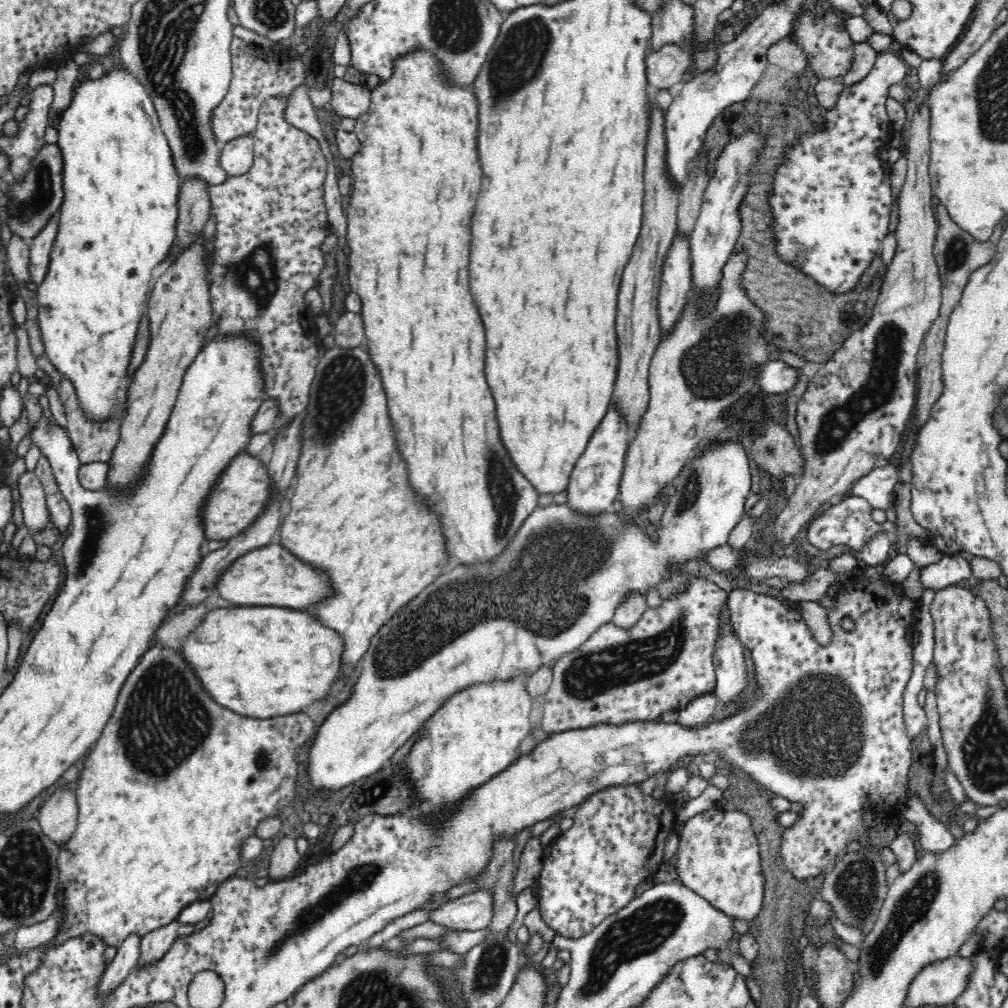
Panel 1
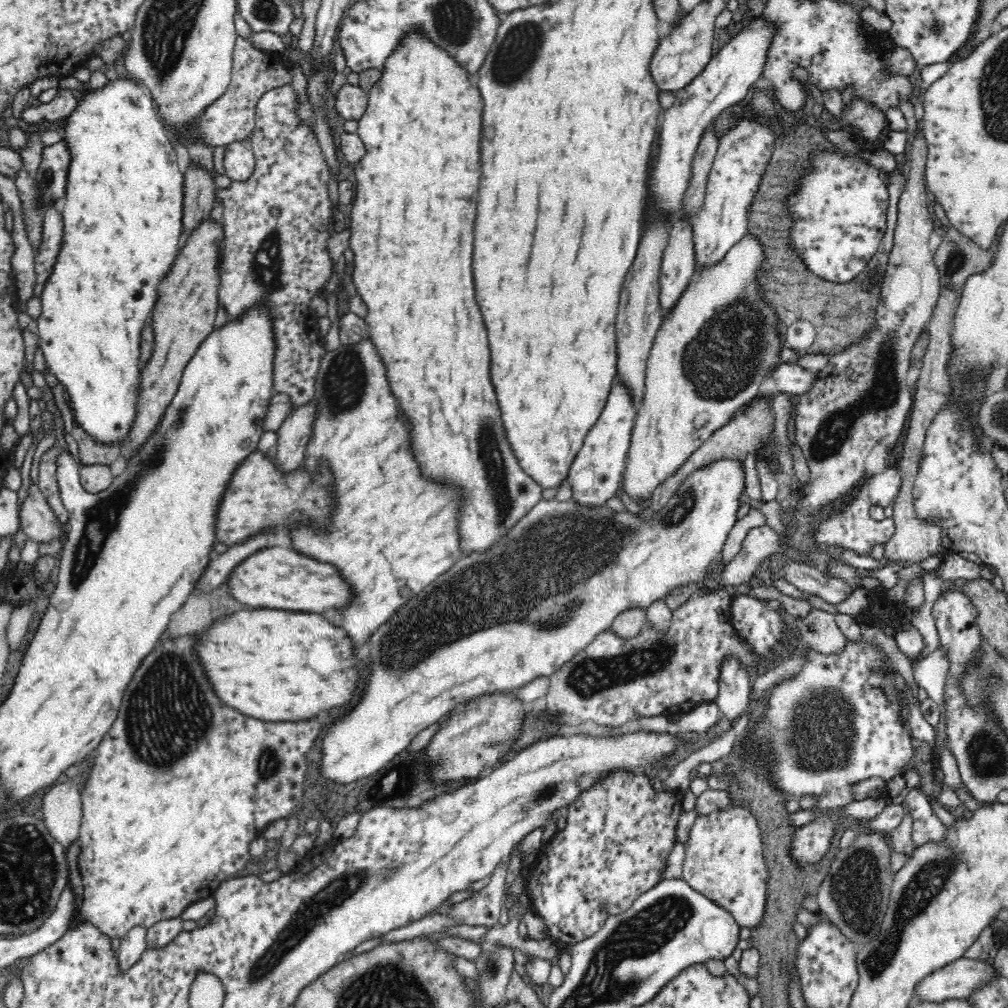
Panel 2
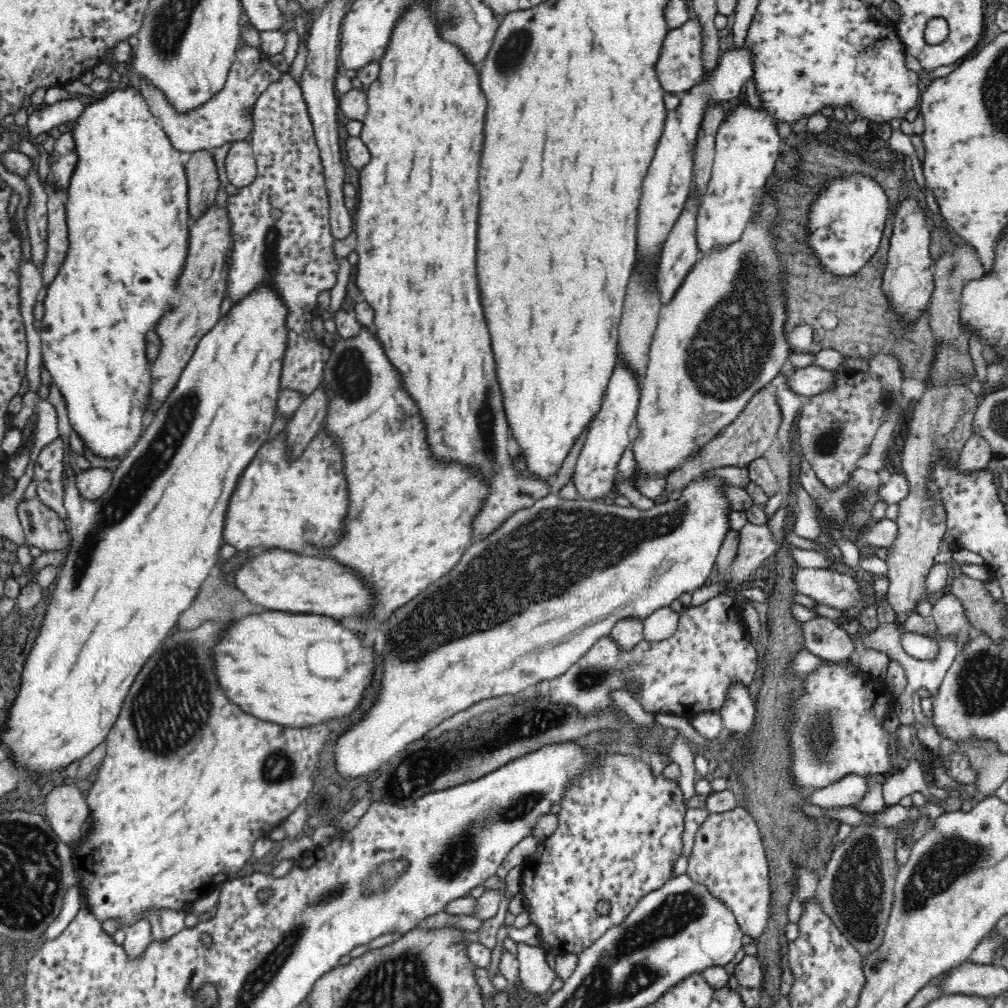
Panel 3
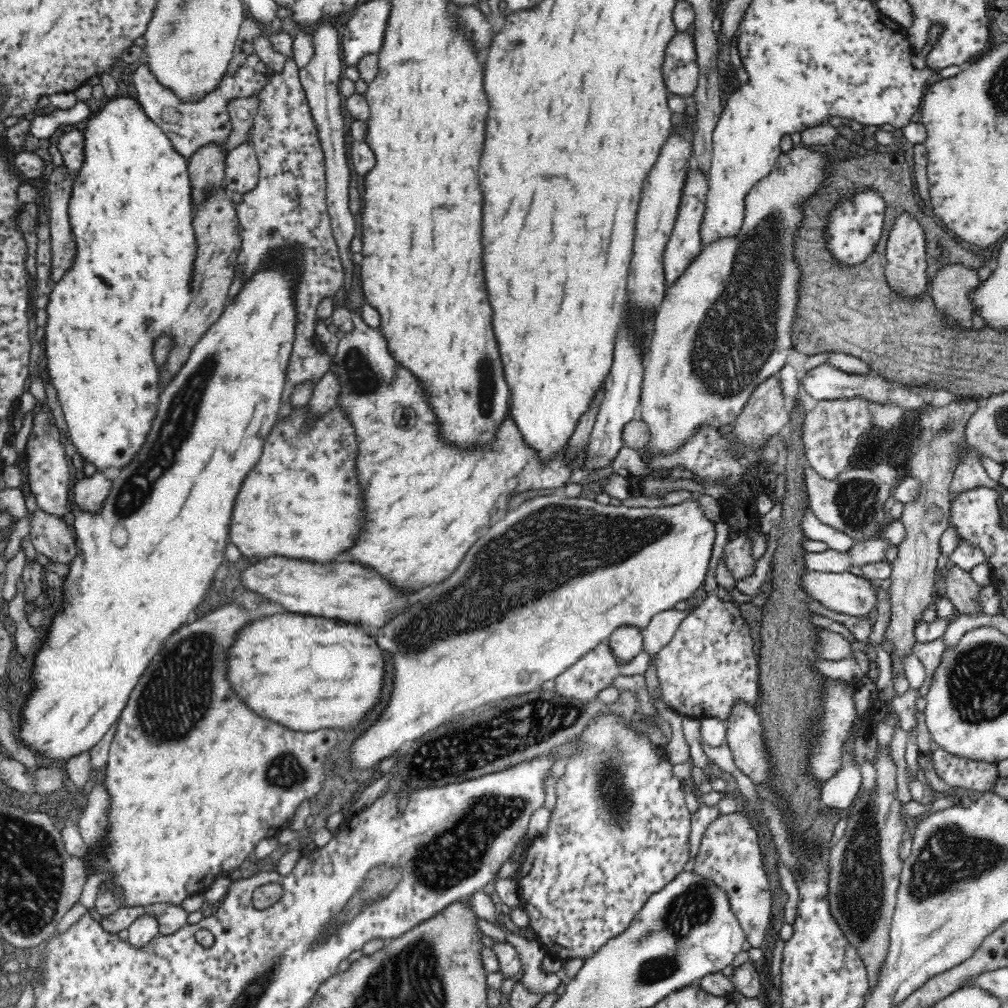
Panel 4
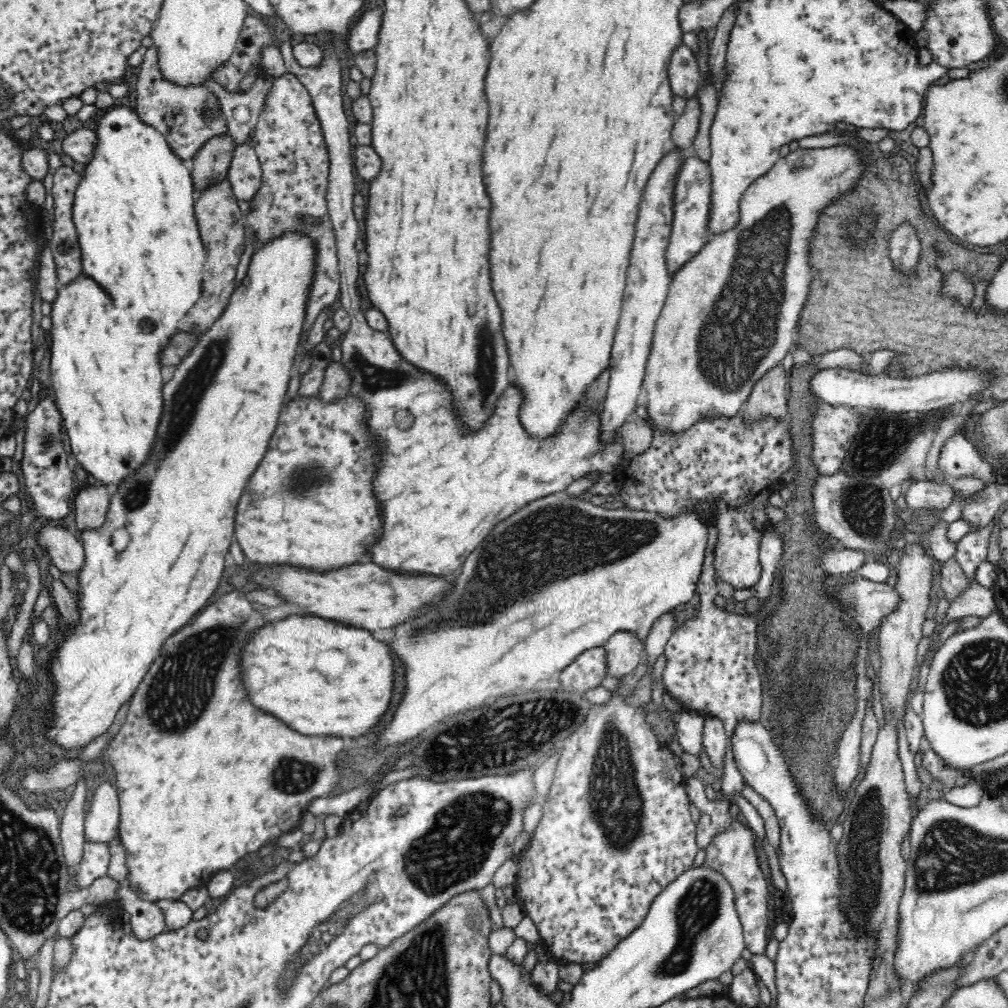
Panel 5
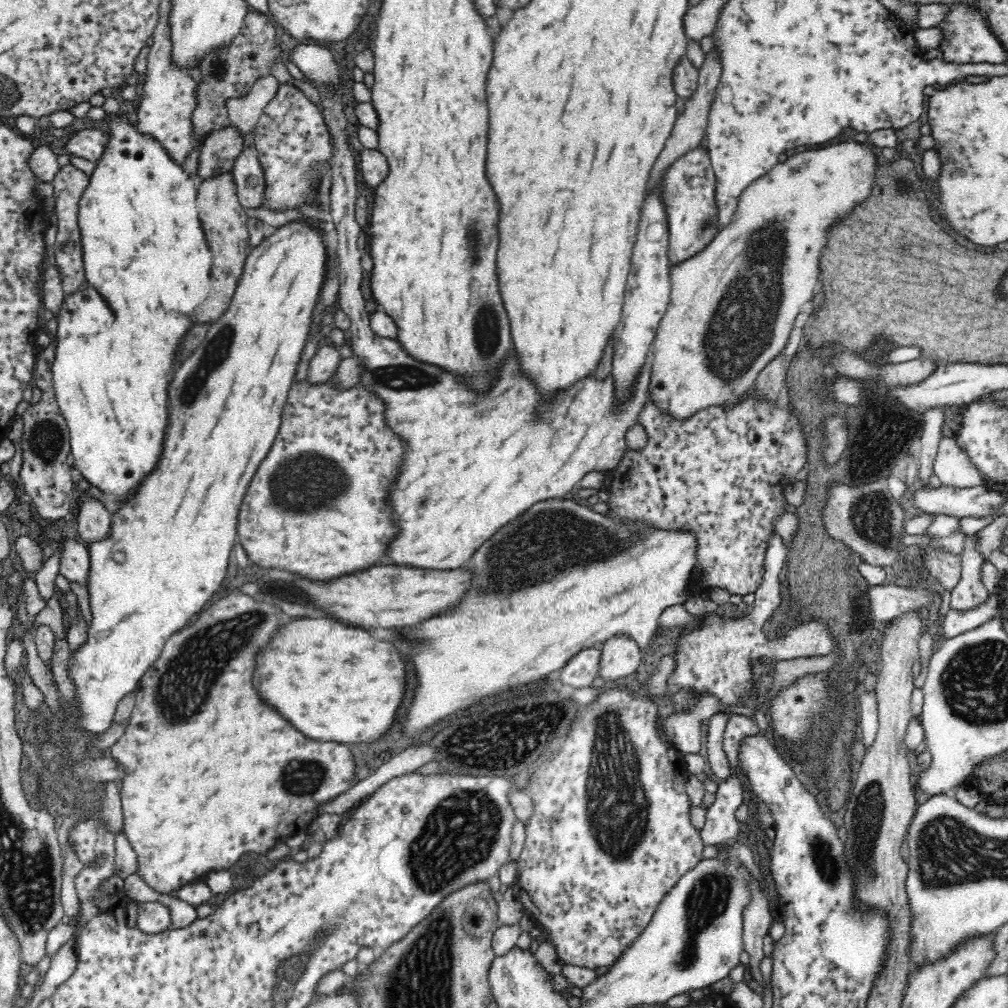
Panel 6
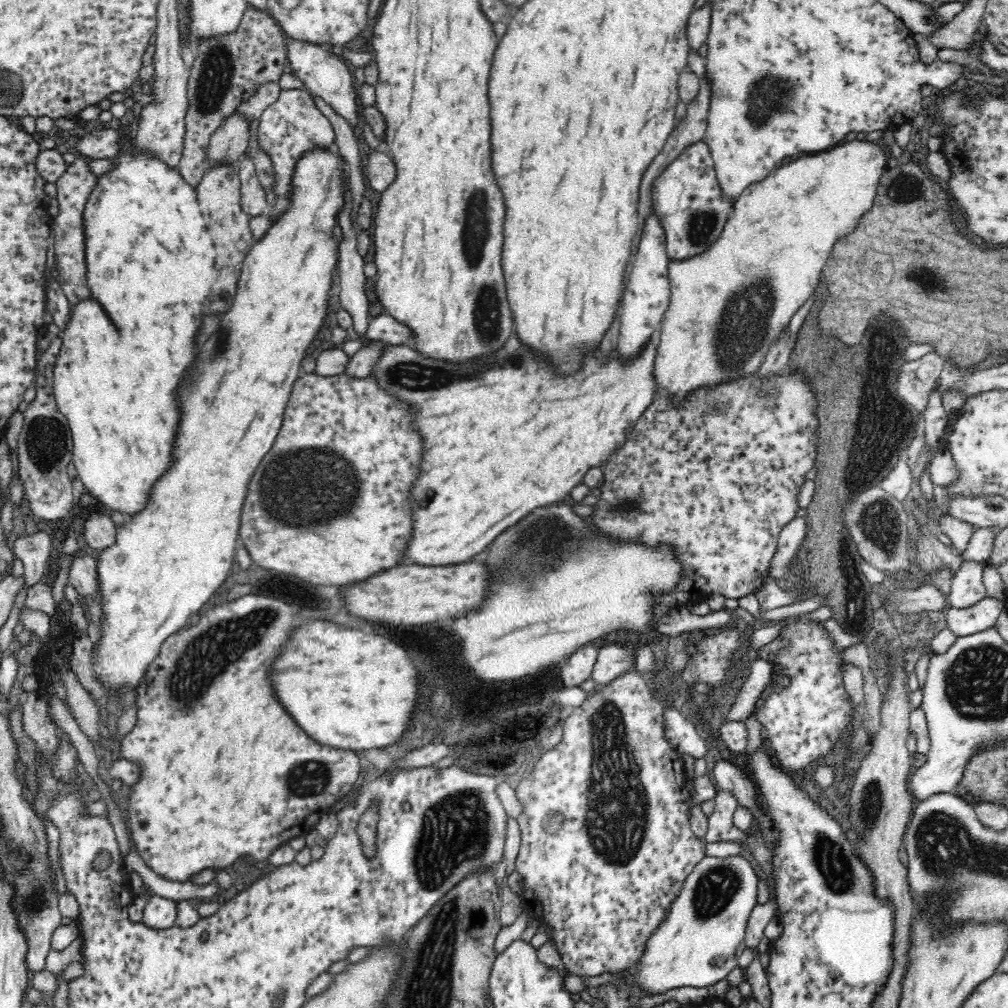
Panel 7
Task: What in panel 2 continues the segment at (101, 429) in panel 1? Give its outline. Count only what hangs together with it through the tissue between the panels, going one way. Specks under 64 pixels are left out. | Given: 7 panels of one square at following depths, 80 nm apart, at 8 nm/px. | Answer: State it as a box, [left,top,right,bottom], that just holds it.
[71,422,123,466]

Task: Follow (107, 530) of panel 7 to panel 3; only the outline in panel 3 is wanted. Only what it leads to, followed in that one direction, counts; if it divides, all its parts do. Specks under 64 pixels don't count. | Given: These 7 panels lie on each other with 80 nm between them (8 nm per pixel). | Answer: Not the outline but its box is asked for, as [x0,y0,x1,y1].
[75,467,113,503]

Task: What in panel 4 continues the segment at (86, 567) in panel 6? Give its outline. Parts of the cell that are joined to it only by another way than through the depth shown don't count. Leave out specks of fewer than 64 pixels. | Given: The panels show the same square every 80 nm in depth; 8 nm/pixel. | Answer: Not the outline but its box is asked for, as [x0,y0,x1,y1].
[29,508,78,567]

